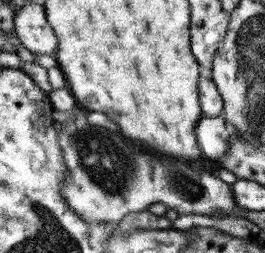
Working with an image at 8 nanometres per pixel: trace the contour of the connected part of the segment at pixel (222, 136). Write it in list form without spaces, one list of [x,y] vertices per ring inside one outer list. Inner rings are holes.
[[[202,116],[195,130],[203,154],[212,160],[227,155],[230,151],[232,131],[223,119]]]

